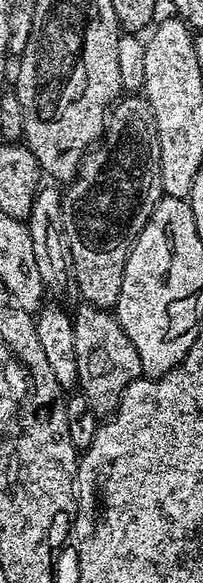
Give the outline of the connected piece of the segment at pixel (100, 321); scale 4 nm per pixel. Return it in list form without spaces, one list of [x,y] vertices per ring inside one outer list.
[[[81,303],[80,309],[72,316],[74,330],[74,350],[78,354],[79,395],[90,402],[90,410],[101,418],[107,418],[115,412],[126,386],[130,382],[141,379],[142,362],[138,362],[138,350],[134,350],[134,342],[126,338],[126,330],[118,322],[118,318],[107,308],[99,308],[93,304]]]

